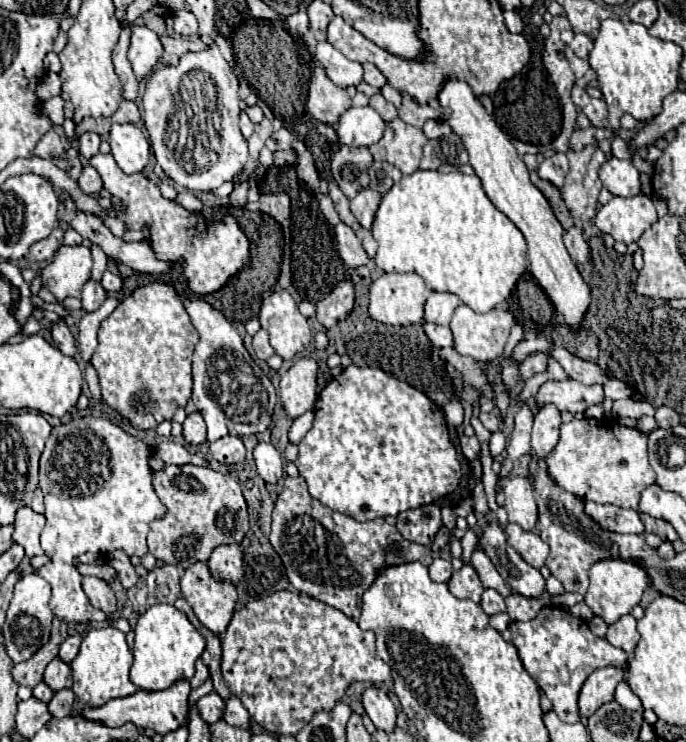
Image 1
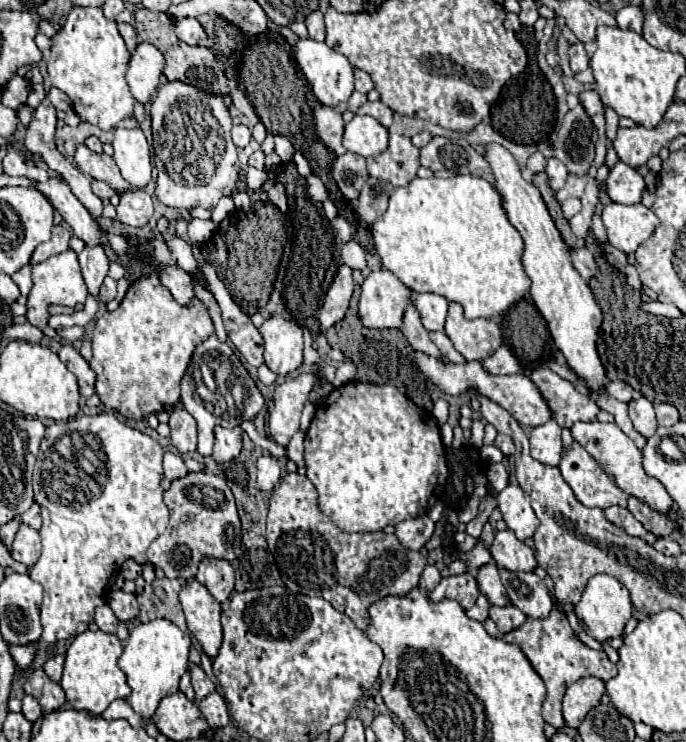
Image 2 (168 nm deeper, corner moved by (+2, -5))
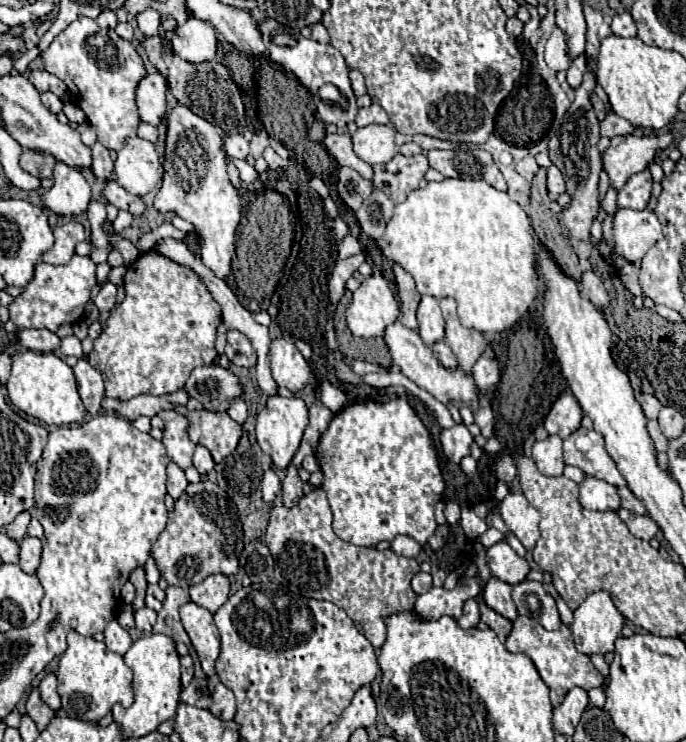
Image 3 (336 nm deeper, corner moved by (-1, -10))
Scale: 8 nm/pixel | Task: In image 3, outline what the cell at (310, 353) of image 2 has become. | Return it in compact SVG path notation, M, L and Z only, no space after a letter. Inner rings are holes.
M321 380L319 400L321 400L331 412L339 412L339 410L347 404L347 394L345 394L343 390L339 390L337 386L333 386L329 380Z

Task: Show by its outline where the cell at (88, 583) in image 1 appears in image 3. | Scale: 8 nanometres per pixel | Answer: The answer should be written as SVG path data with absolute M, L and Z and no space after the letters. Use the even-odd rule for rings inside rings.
M111 620L109 624L107 624L107 628L105 628L105 646L111 650L111 652L117 652L117 654L125 654L127 650L129 650L129 646L133 644L133 640L131 640L131 636L127 634L127 630L123 630L121 626L119 626L119 622L117 620Z

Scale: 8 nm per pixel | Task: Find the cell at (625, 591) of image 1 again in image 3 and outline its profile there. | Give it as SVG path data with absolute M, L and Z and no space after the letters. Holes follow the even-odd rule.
M605 590L589 594L573 614L575 622L571 626L571 632L579 652L583 654L613 652L613 644L621 636L625 618L613 604L611 594L607 594Z

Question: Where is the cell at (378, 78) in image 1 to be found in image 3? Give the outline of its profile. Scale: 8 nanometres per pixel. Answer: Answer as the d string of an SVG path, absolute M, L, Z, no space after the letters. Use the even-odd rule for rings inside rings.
M351 70L349 72L349 78L351 78L351 86L353 86L353 92L357 96L365 96L367 94L367 88L365 88L365 80L363 80L363 74L359 70Z

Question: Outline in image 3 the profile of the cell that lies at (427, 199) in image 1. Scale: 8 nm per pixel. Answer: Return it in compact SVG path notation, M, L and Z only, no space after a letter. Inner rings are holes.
M447 178L443 182L429 182L425 188L411 192L403 202L395 204L395 212L387 222L387 232L381 242L383 256L403 266L403 270L413 276L419 294L457 300L459 320L465 328L503 332L511 328L537 298L539 282L535 276L535 240L531 222L507 192L495 190L483 182L483 178Z

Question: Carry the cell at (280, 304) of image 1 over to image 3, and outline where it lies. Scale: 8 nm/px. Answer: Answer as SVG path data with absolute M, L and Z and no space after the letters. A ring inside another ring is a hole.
M275 338L269 346L269 356L271 356L271 372L277 382L277 386L283 386L287 390L301 390L311 376L309 362L303 358L299 348L285 340L285 338Z

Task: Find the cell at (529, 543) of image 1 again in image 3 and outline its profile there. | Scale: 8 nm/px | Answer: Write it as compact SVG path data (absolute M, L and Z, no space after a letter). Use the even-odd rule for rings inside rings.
M505 540L493 544L487 550L487 564L495 578L499 578L511 586L523 582L531 570L529 562L525 558L517 556L517 552Z

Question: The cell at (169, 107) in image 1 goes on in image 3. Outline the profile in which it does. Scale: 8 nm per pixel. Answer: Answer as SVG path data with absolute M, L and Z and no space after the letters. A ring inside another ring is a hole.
M175 104L167 112L167 140L165 140L165 174L159 194L155 196L155 208L163 214L173 212L183 220L193 222L195 230L203 236L201 258L219 278L229 274L233 256L235 230L241 218L239 192L233 188L227 172L227 154L223 150L223 132L193 114L187 106Z

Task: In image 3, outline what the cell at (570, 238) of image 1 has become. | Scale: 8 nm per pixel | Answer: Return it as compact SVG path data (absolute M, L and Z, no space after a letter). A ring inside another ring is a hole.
M587 270L587 272L581 276L581 294L583 294L585 298L589 298L599 310L609 304L609 294L607 294L601 278L595 276L593 270Z

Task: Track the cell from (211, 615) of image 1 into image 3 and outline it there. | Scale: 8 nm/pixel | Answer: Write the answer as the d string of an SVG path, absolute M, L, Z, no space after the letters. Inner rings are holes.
M187 602L179 608L181 622L199 654L203 672L207 676L215 674L215 660L219 658L219 630L213 622L213 614L195 602Z

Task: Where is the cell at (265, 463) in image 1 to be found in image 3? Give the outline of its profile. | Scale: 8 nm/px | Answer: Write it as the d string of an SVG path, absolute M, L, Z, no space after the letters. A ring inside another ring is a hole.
M269 468L269 470L263 474L261 490L263 490L263 500L265 500L265 502L273 502L273 500L277 498L277 494L281 492L281 480L279 480L275 468Z

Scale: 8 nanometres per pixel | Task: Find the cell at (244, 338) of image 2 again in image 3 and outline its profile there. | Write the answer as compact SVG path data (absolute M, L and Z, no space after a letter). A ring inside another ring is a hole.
M239 330L227 332L225 354L235 366L245 366L245 368L255 366L255 348L251 346L251 342L247 342L245 334L239 334Z

